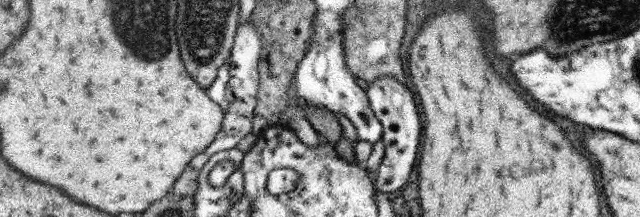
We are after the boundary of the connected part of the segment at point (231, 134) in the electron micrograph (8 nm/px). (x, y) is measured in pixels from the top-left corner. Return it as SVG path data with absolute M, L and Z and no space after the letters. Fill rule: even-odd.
M252 18L249 21L240 23L239 32L236 33L235 45L232 46L230 56L219 69L219 74L215 78L215 82L206 88L207 94L212 94L212 98L216 98L216 102L223 107L224 118L221 132L217 134L212 145L208 146L207 150L198 155L200 158L196 158L192 162L192 166L188 166L187 170L184 170L180 180L176 182L176 190L172 190L175 196L194 197L197 190L199 190L198 178L206 161L221 151L235 148L242 138L251 133L256 108L259 104L258 96L261 86L259 62L263 54L263 38L257 26L252 22Z

